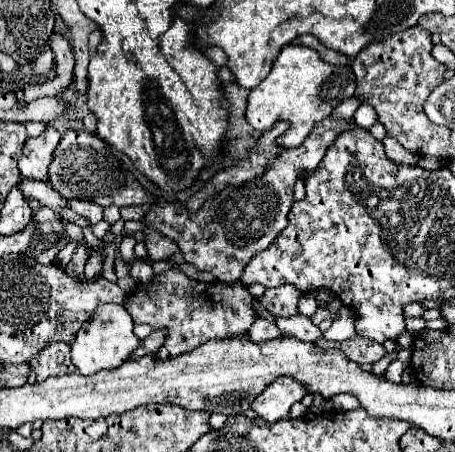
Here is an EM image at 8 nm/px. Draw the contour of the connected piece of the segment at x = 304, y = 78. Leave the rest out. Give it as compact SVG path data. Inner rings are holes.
M286 45L276 57L270 75L250 91L246 119L256 131L268 131L276 121L290 121L290 129L278 139L284 149L298 147L314 129L316 123L332 115L342 101L354 95L356 81L352 69L336 67L320 59L320 55L302 45Z

